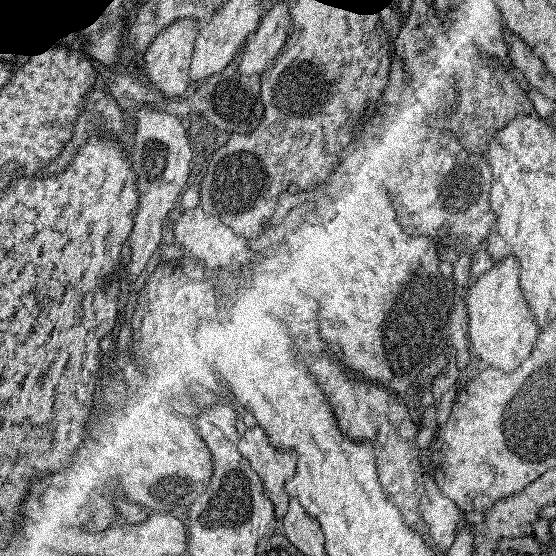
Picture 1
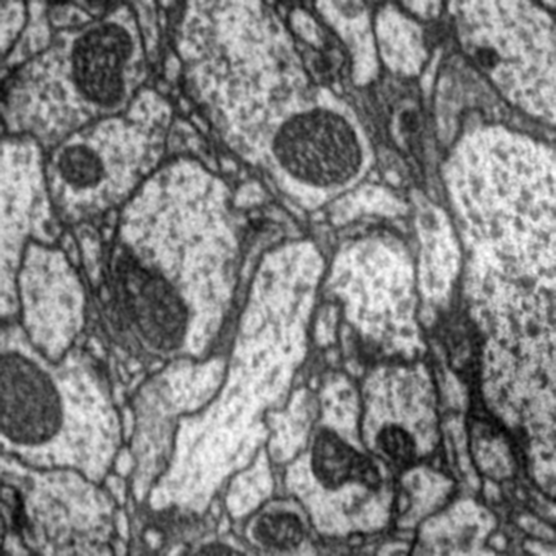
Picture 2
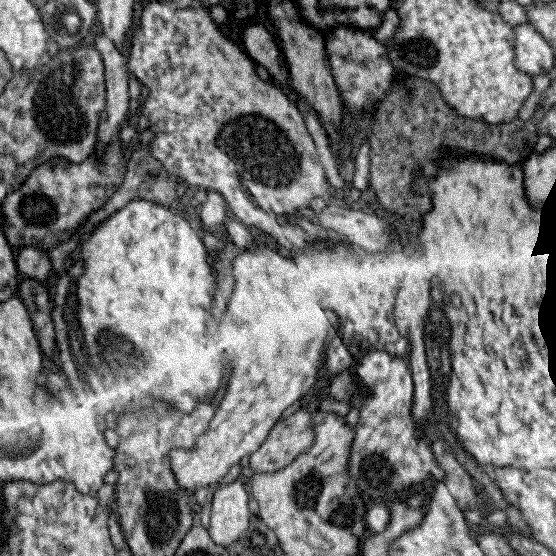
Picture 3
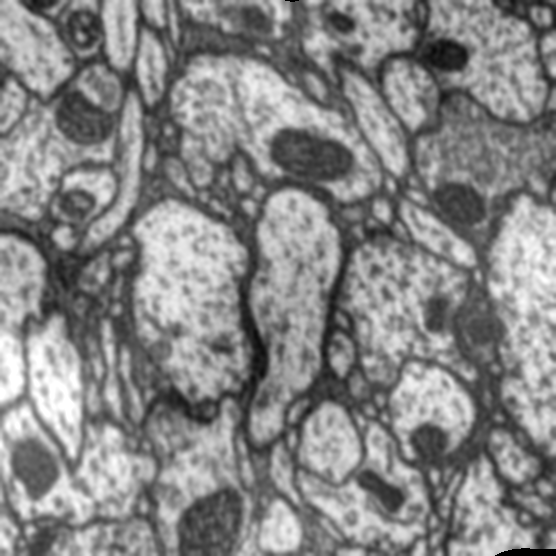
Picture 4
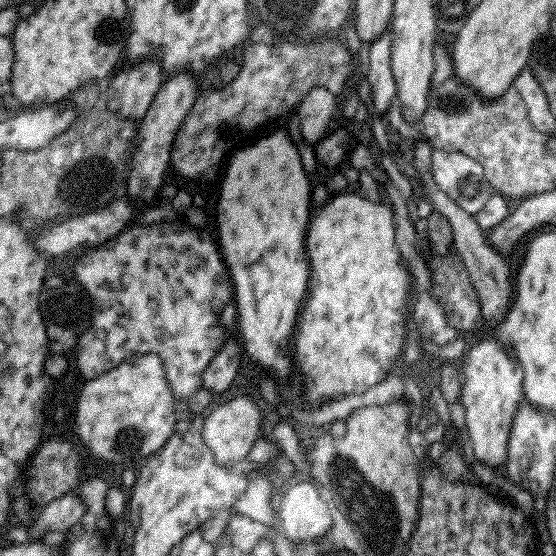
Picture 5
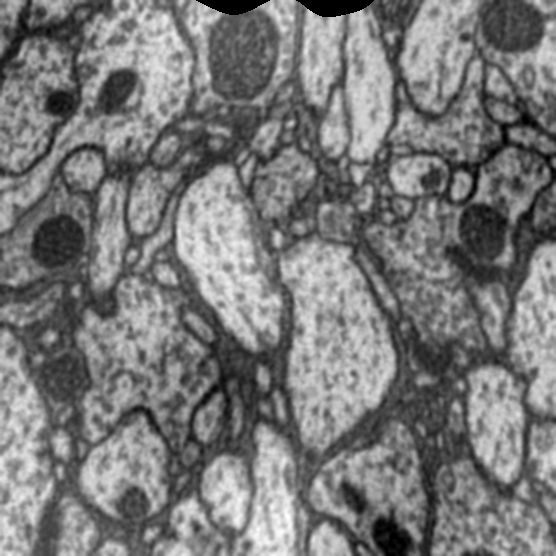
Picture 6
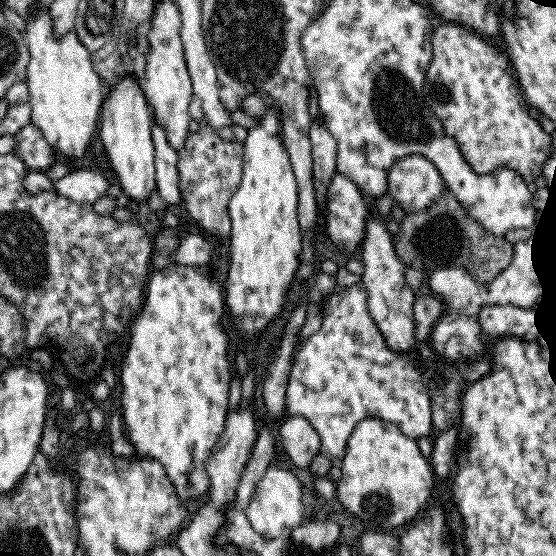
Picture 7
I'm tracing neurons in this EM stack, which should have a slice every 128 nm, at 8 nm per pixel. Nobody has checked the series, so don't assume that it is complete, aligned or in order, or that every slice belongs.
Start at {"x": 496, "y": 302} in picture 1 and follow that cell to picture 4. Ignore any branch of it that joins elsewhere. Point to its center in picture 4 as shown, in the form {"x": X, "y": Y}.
{"x": 55, "y": 369}

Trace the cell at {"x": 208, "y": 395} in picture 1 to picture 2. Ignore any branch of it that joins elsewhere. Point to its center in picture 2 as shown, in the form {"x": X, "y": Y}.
{"x": 334, "y": 361}

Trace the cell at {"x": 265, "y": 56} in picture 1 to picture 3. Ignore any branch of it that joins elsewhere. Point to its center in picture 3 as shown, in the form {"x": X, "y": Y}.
{"x": 259, "y": 42}

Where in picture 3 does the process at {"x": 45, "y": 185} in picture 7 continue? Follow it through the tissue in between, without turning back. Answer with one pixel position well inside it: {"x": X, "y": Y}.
{"x": 33, "y": 262}

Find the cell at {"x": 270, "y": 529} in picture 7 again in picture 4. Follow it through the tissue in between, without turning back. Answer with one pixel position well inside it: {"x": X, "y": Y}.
{"x": 331, "y": 445}

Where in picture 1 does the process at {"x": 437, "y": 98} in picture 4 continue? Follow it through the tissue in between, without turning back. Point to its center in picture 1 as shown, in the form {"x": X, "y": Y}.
{"x": 166, "y": 60}

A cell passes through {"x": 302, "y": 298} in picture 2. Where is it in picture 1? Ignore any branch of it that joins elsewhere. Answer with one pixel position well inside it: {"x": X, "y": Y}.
{"x": 334, "y": 484}

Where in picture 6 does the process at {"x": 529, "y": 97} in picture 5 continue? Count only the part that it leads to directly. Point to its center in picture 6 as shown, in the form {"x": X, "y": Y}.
{"x": 495, "y": 85}

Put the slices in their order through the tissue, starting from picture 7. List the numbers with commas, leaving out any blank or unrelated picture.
7, 6, 5, 4, 3, 2, 1

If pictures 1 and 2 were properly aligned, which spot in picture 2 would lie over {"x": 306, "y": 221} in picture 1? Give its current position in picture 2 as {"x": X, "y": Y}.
{"x": 246, "y": 184}

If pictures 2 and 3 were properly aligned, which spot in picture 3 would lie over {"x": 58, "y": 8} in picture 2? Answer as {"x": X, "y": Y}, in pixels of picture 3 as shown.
{"x": 23, "y": 37}

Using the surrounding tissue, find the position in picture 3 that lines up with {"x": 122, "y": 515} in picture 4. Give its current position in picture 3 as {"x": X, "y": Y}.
{"x": 89, "y": 486}

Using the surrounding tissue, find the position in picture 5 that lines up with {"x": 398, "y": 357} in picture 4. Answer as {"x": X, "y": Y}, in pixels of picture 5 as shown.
{"x": 172, "y": 353}

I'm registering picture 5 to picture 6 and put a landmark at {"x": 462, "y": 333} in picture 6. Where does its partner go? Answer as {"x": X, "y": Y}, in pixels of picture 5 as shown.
{"x": 461, "y": 334}

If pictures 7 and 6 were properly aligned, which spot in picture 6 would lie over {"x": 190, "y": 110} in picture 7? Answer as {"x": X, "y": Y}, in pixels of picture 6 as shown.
{"x": 298, "y": 120}

